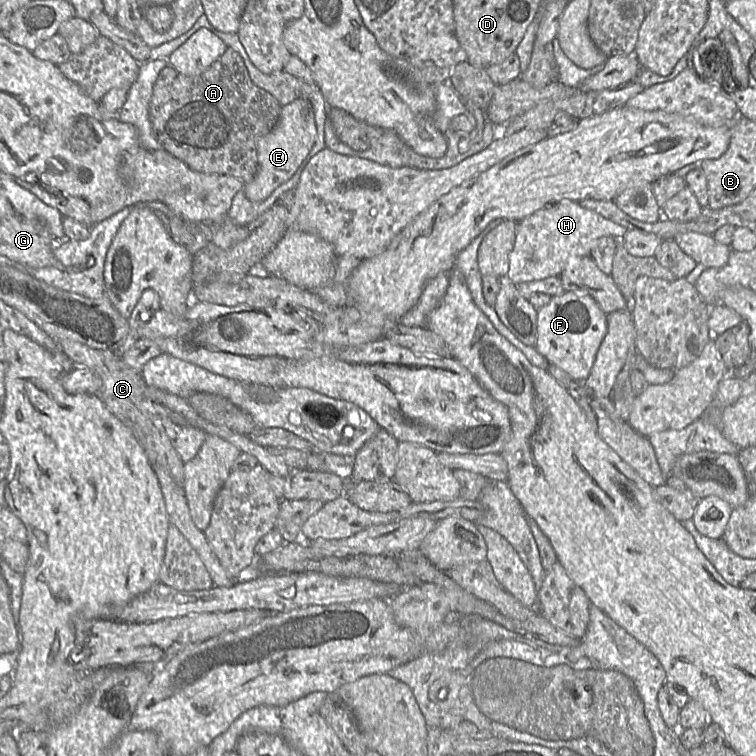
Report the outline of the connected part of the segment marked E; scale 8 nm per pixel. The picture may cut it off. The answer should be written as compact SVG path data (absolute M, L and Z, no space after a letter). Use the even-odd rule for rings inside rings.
M299 99L283 106L275 127L258 141L258 171L244 186L246 197L251 202L262 202L277 187L289 180L312 150L316 136L314 112L307 101Z

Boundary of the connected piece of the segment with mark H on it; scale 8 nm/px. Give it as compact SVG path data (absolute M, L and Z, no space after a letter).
M563 199L517 222L506 277L517 285L522 282L559 276L570 259L589 255L601 237L611 236L622 239L627 231L628 229L624 226L582 207L577 201Z

